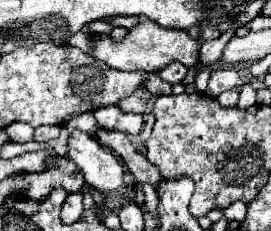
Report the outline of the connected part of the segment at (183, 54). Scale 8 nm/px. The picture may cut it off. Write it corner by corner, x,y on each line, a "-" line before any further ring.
144,20
138,26
134,26
126,38
122,42
114,42
110,36
102,36
102,40
92,42
92,56
96,56
96,60
106,62
108,66
116,68
116,70
126,70
126,72
134,72
134,70
146,70
146,72
156,72
166,68
172,62
180,62
186,68
196,68
196,80
198,80
198,90
206,92
208,86
208,78
212,68
204,66
200,68
200,38
192,38
186,34
186,30
176,30
176,28
162,28
152,20

